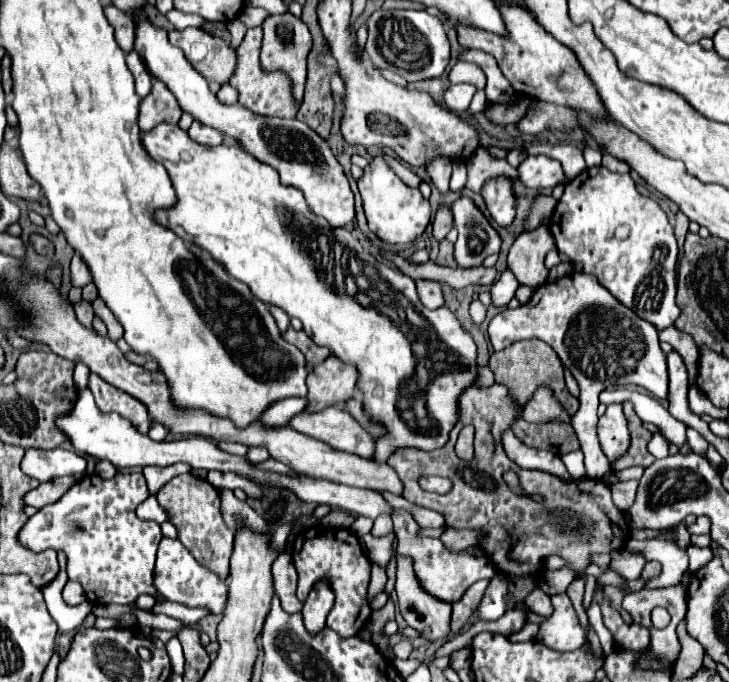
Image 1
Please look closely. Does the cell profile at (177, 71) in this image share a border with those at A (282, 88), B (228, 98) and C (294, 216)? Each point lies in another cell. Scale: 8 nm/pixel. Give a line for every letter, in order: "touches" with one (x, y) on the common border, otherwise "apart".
A: touches (262, 114)
B: touches (223, 103)
C: touches (279, 179)

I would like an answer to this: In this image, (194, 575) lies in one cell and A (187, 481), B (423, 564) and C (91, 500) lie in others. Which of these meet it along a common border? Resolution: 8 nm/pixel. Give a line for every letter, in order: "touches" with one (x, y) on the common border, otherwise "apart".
A: touches (199, 562)
B: apart
C: touches (154, 566)

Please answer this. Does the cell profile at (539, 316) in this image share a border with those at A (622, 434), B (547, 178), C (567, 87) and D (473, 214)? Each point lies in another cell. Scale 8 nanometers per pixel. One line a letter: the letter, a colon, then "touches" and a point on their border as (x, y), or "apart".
A: touches (599, 442)
B: apart
C: apart
D: apart

